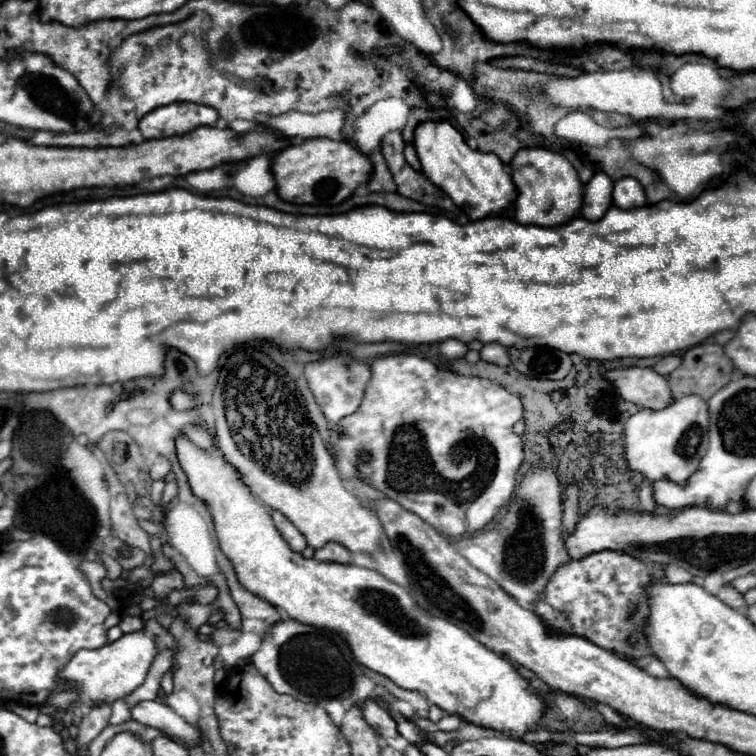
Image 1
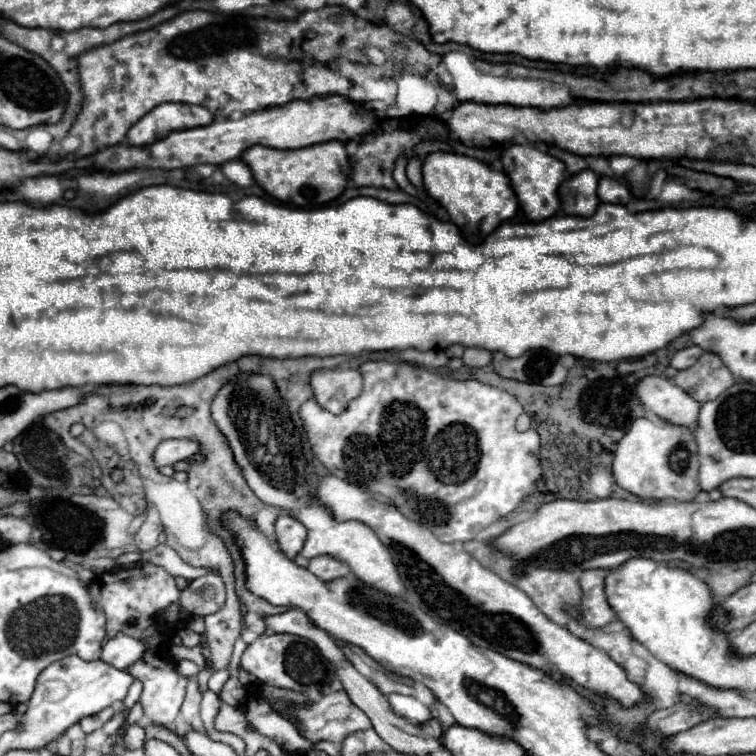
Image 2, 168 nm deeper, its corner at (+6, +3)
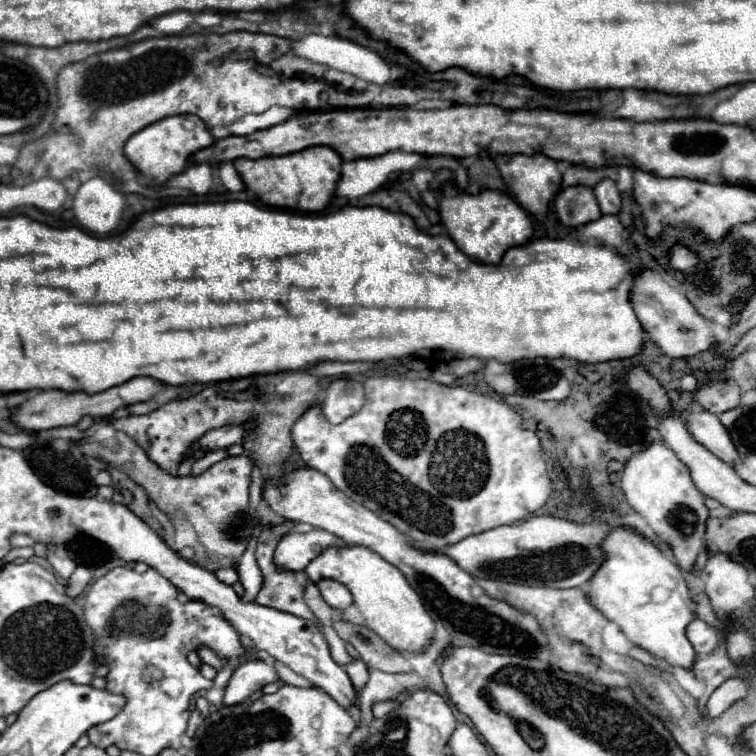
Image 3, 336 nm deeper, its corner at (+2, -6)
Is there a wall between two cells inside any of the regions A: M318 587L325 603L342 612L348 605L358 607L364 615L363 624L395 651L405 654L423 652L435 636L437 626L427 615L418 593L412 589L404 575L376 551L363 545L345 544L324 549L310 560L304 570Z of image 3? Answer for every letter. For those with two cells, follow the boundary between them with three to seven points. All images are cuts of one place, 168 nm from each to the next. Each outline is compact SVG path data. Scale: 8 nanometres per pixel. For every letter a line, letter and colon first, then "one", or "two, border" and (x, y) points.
A: two, border (316, 583), (322, 577), (339, 580), (349, 590), (354, 606)

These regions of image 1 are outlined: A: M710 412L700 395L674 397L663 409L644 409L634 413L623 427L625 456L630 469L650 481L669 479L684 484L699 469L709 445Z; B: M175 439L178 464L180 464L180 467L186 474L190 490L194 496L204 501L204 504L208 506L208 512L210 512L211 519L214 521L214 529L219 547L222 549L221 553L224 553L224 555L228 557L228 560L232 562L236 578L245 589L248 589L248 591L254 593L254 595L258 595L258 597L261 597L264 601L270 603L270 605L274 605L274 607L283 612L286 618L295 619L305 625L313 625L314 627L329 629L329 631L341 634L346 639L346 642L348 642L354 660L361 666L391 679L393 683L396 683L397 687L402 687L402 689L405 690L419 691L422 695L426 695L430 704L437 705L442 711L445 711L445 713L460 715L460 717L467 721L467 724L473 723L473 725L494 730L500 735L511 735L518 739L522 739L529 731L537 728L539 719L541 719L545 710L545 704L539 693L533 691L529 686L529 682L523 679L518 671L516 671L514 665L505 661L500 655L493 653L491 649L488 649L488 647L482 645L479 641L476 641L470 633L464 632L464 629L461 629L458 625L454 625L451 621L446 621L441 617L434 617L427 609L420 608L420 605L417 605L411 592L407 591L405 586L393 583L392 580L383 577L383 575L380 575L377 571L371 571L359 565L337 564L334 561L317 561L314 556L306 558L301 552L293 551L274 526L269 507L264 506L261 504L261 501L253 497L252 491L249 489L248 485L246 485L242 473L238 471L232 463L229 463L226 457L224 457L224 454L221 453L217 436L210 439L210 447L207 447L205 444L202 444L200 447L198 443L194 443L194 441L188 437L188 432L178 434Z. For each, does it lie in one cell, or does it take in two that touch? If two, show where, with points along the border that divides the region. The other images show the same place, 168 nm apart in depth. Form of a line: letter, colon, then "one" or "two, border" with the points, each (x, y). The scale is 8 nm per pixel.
A: one
B: one

